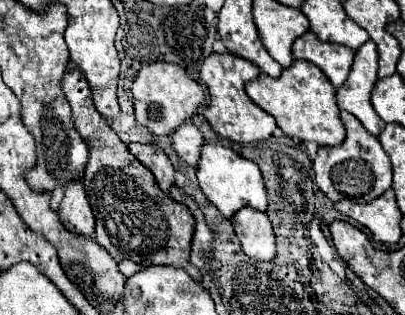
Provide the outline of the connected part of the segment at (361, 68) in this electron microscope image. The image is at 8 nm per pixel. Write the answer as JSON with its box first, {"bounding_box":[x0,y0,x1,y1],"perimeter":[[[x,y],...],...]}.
{"bounding_box":[336,41,386,135],"perimeter":[[[366,41],[354,57],[352,71],[342,87],[338,87],[336,101],[342,111],[352,113],[368,133],[380,135],[386,123],[372,107],[370,93],[378,81],[378,49],[374,41]]]}

